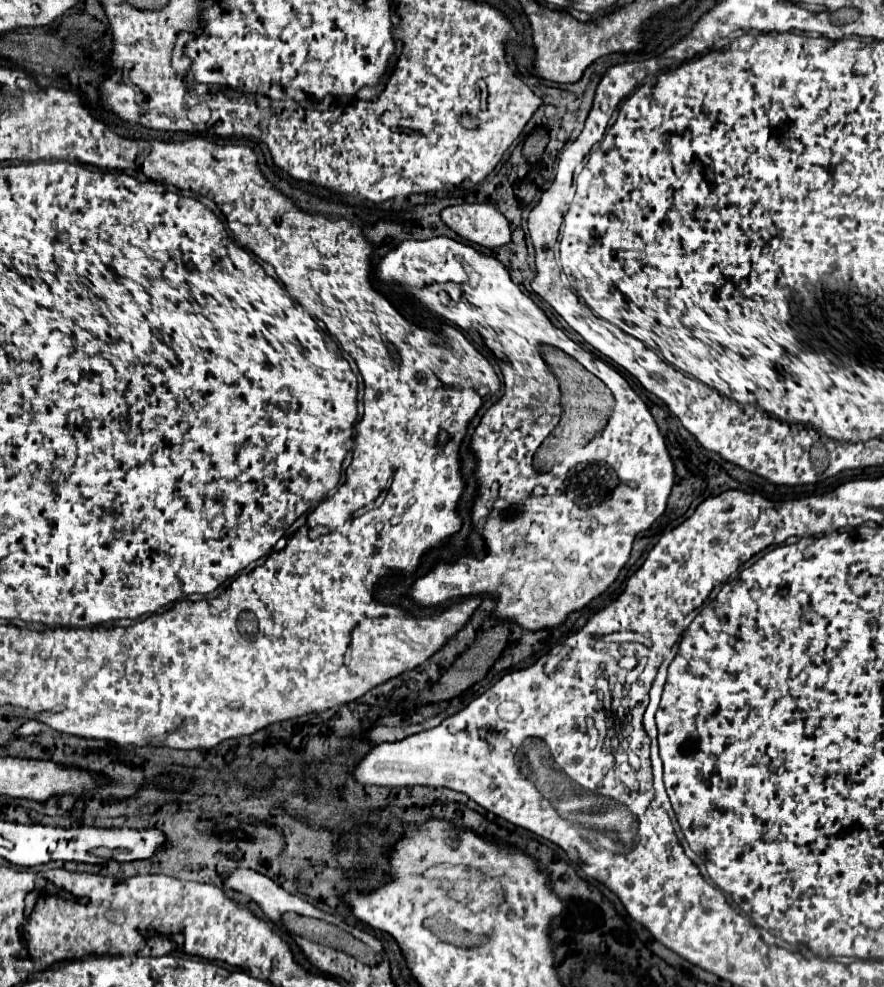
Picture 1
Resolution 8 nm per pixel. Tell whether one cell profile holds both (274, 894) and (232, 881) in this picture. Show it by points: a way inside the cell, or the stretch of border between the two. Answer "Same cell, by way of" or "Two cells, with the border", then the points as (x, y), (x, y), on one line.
Same cell, by way of (253, 891)

